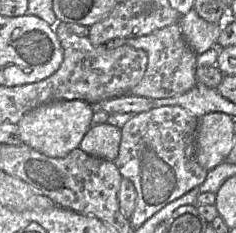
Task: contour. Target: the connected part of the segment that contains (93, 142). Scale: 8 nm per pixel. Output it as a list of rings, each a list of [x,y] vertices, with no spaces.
[[[108,123],[94,125],[84,135],[79,148],[90,156],[114,162],[119,153],[121,135],[120,128]]]

